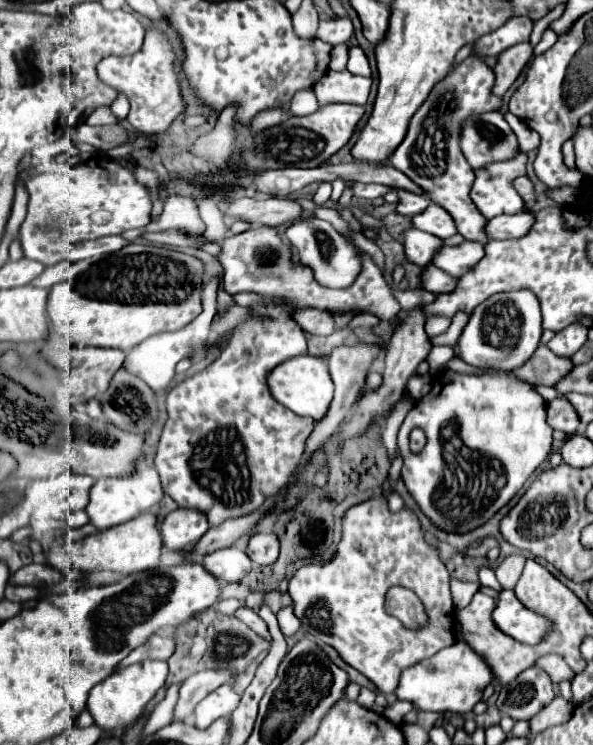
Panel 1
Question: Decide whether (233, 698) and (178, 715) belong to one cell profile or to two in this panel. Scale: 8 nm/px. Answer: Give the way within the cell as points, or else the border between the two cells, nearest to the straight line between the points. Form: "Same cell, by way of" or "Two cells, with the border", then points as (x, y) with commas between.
Two cells, with the border (192, 719), (195, 707), (207, 695), (209, 695), (210, 692), (213, 692), (215, 689), (217, 689), (217, 687), (220, 687), (221, 685), (225, 684)

